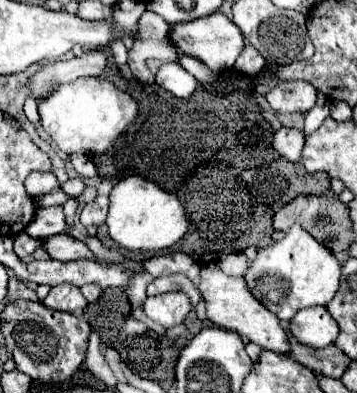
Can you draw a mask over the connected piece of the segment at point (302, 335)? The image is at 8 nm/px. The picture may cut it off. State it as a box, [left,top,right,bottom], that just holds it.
[290,307,338,347]

